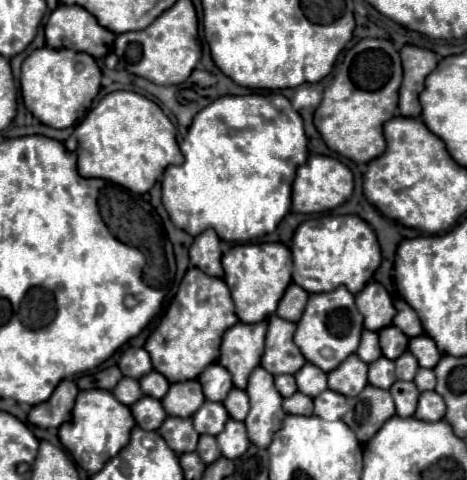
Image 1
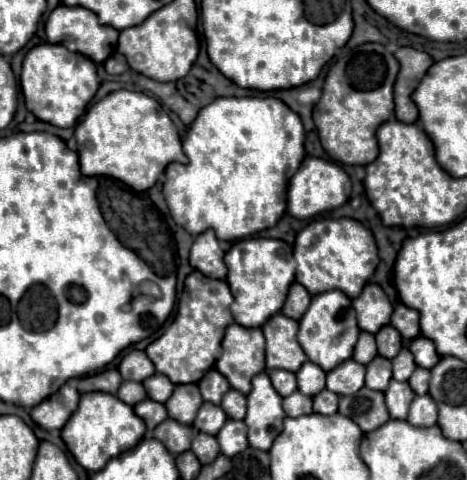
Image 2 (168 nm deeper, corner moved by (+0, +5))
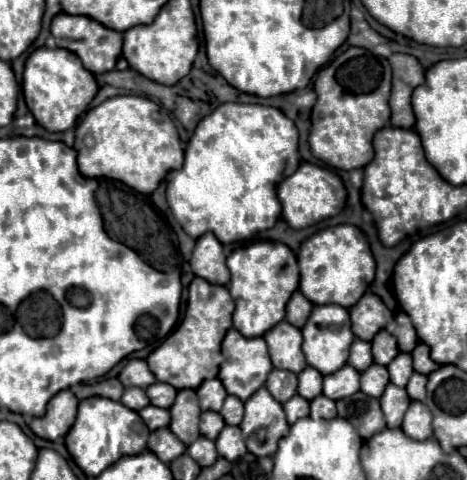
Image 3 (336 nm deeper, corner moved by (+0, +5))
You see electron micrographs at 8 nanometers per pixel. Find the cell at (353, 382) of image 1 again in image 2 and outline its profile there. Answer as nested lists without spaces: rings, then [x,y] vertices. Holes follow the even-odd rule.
[[[349,358],[347,362],[341,362],[335,370],[327,372],[327,390],[339,396],[349,396],[355,394],[359,388],[363,388],[363,380],[365,380],[365,366]]]

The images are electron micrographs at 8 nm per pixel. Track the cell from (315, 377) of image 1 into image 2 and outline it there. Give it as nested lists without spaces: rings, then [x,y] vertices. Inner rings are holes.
[[[307,360],[297,372],[297,388],[307,396],[319,394],[325,388],[325,372]]]

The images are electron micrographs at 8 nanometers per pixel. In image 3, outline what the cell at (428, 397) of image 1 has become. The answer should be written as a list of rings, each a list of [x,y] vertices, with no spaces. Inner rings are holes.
[[[411,402],[405,418],[403,418],[403,426],[401,430],[415,440],[427,440],[433,436],[431,430],[431,412],[427,410],[427,406],[423,402]]]

